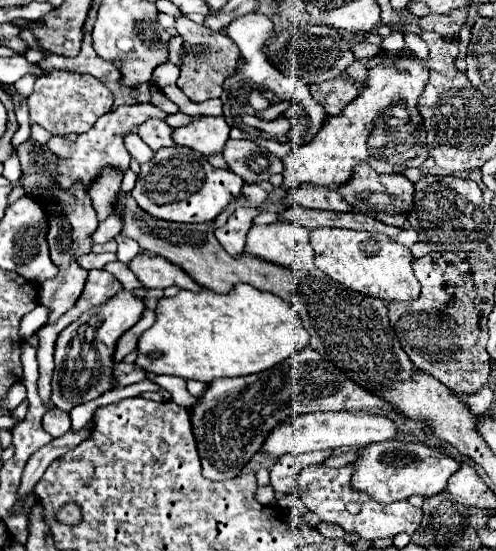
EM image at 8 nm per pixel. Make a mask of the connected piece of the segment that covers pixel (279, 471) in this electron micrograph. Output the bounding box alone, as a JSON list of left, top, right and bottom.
[270,452,332,492]

